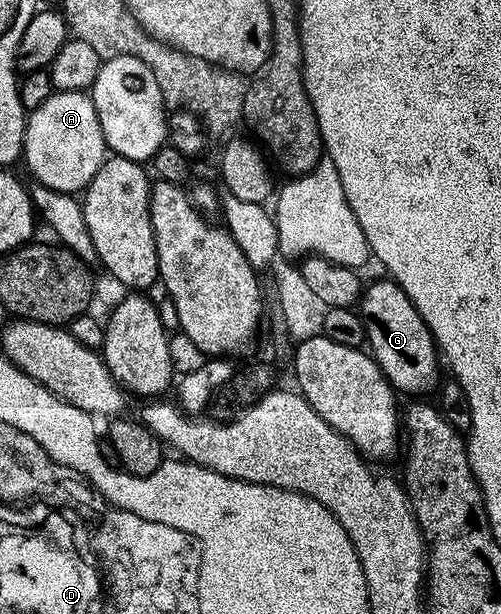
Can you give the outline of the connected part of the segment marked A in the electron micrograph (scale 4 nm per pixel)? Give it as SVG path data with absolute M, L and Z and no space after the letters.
M79 90L53 92L50 100L27 115L24 127L23 161L28 161L32 178L67 194L83 191L106 157L102 128L91 97Z

